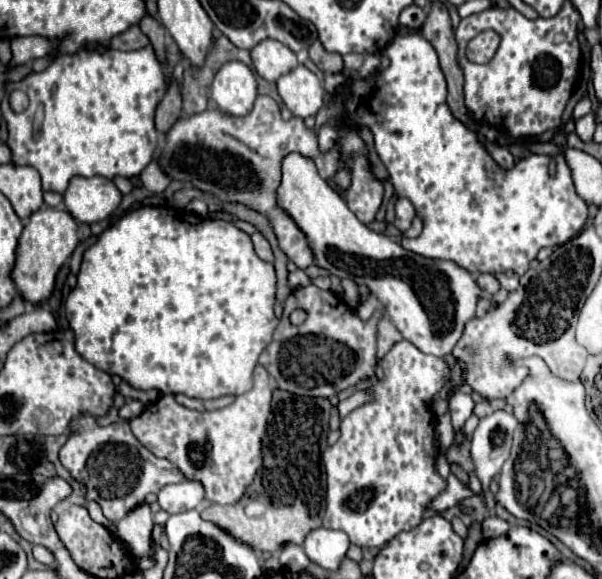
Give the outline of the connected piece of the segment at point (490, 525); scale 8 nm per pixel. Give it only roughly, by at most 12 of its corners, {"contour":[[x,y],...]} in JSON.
{"contour":[[497,516],[483,520],[483,536],[495,538],[511,526]]}

